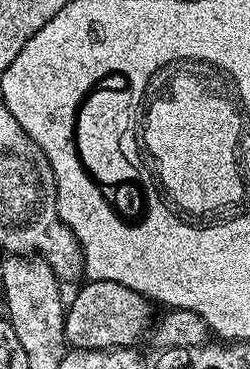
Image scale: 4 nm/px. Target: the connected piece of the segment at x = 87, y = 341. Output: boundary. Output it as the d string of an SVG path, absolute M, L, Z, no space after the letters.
M89 280L82 283L73 301L68 301L65 309L65 342L70 349L90 348L133 348L141 340L141 335L148 333L151 321L154 319L154 305L146 300L143 294L131 290L127 286L119 286L119 282L103 282L102 280Z

